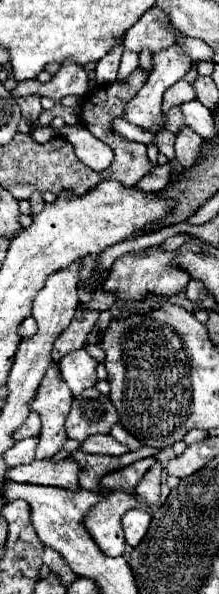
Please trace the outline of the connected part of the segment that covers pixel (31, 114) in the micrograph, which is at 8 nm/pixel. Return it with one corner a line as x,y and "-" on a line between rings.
41,96
17,98
17,104
21,106
21,114
23,114
25,120
37,122
37,118
39,118
39,114
41,114

